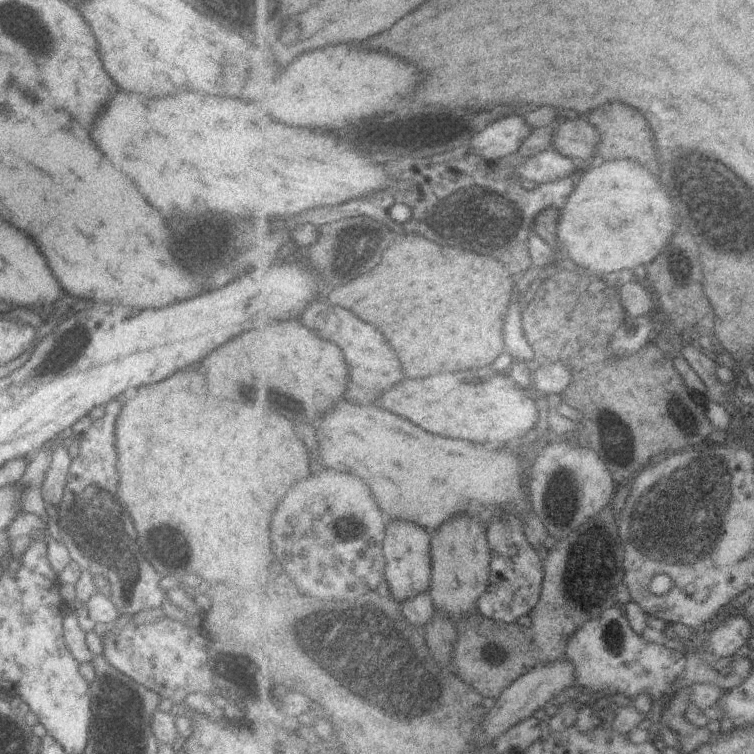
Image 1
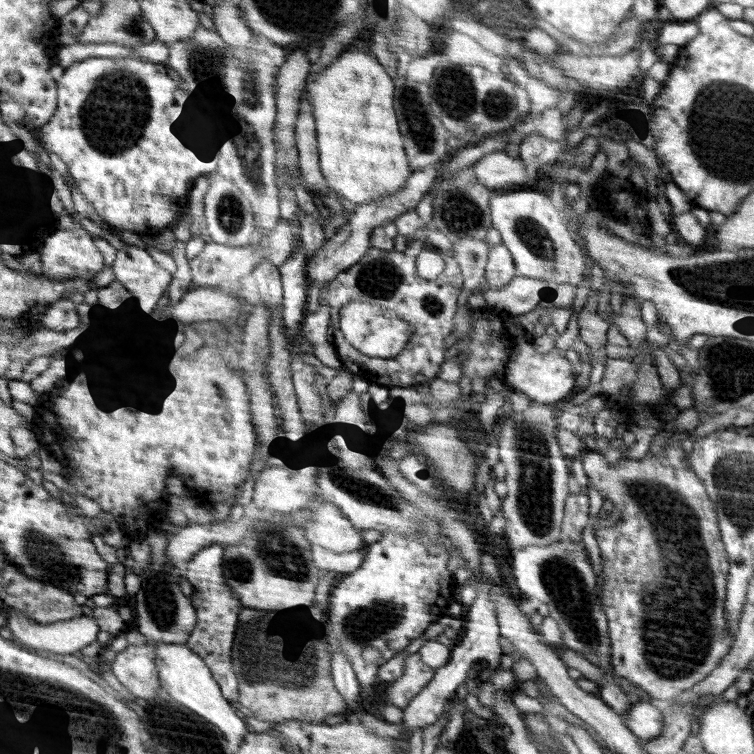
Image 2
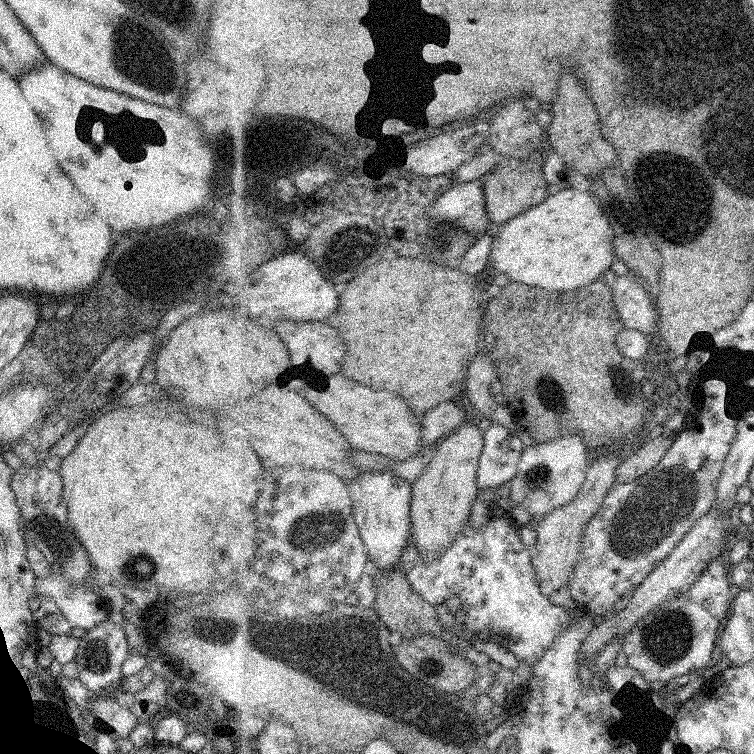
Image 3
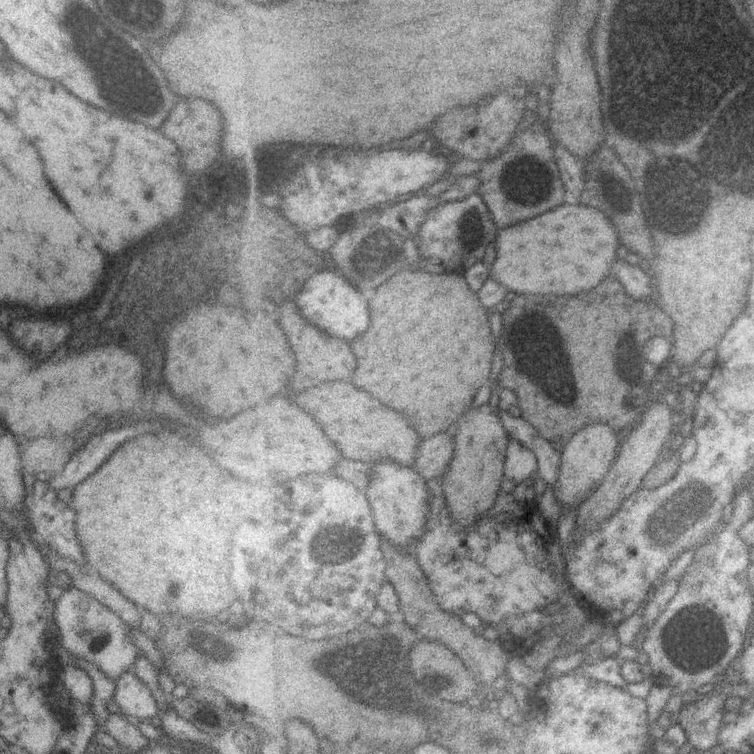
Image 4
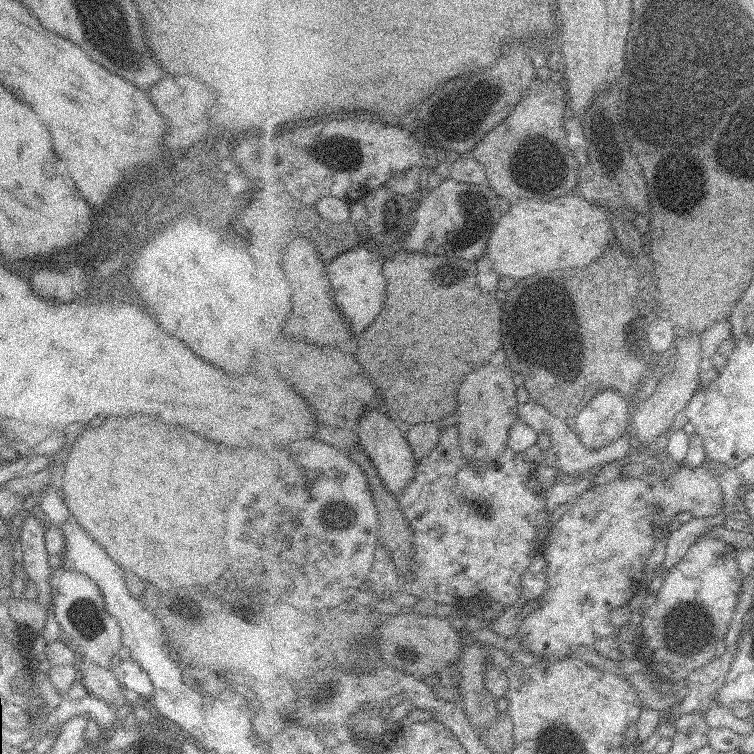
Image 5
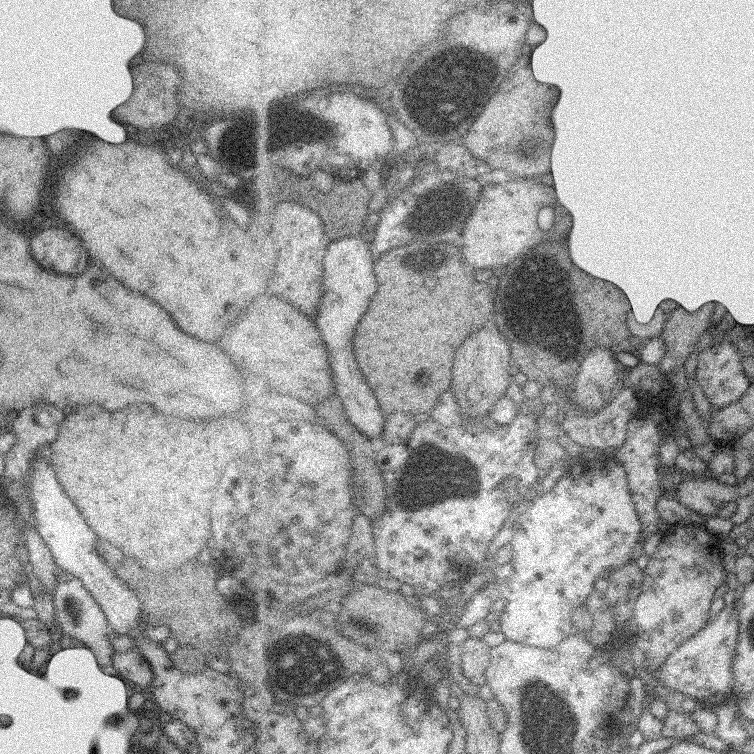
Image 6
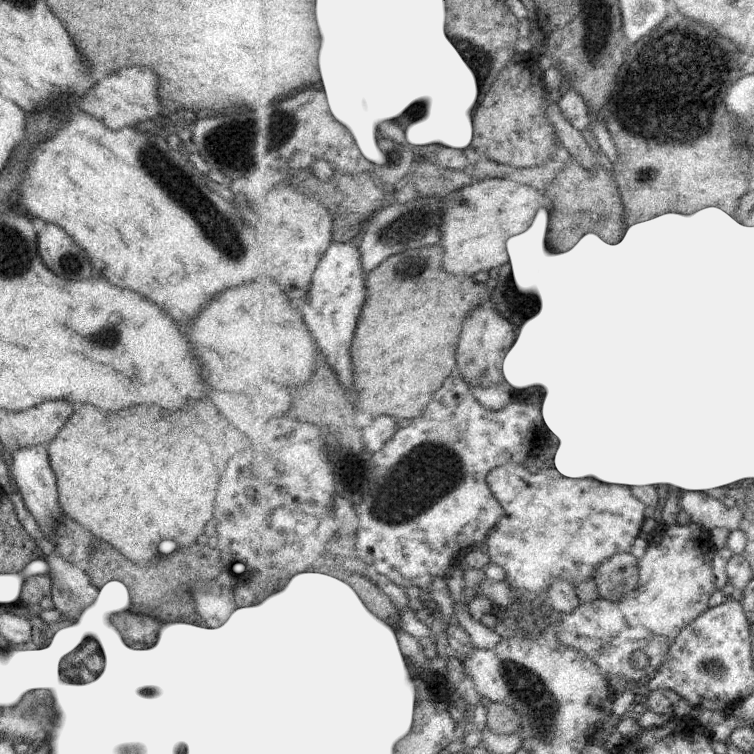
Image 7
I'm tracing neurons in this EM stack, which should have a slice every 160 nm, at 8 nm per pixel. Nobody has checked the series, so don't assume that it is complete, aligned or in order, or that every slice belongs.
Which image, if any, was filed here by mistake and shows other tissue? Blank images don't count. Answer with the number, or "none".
2

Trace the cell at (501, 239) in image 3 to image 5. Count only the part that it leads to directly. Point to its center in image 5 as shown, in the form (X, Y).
(570, 233)

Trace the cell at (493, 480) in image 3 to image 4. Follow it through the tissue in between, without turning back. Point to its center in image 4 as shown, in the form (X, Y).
(522, 464)

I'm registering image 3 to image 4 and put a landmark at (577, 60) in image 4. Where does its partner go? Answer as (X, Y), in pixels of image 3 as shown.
(569, 51)

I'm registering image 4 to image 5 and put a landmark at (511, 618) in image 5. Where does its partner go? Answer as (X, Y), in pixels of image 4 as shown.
(513, 634)

